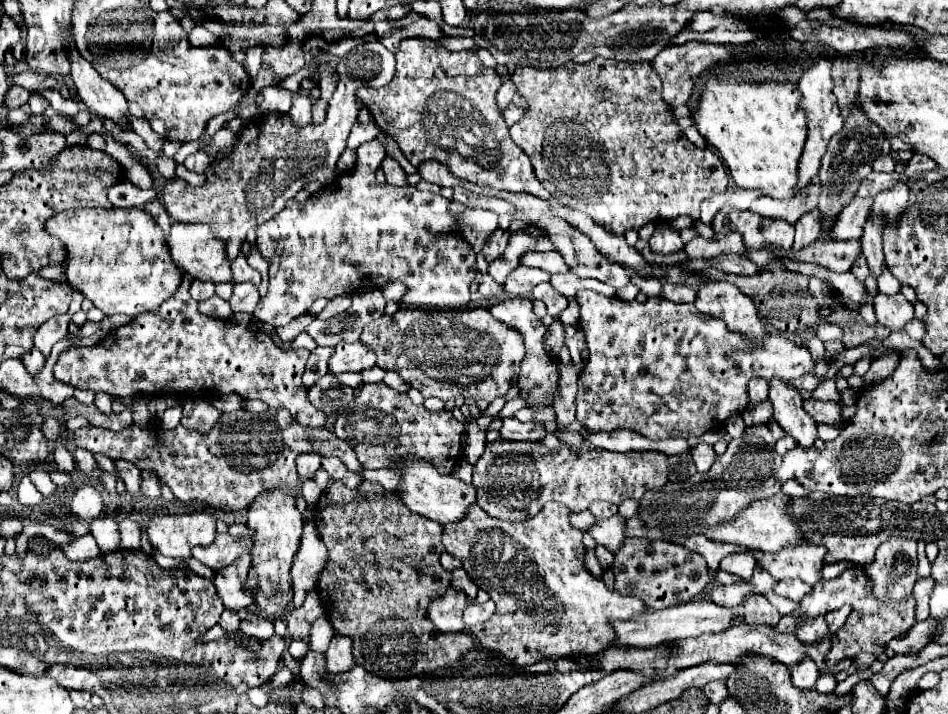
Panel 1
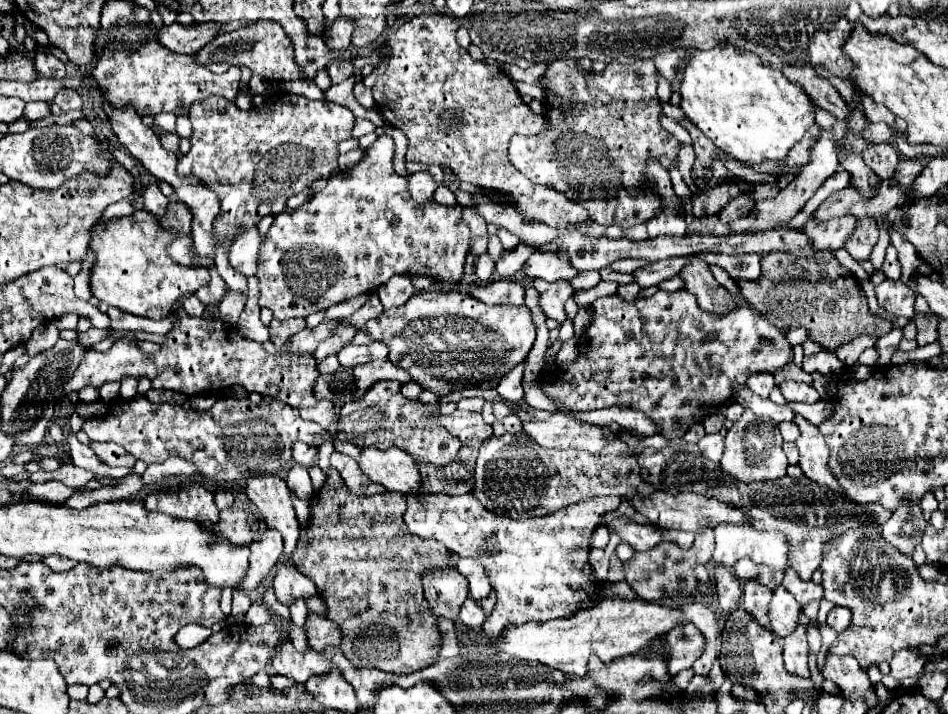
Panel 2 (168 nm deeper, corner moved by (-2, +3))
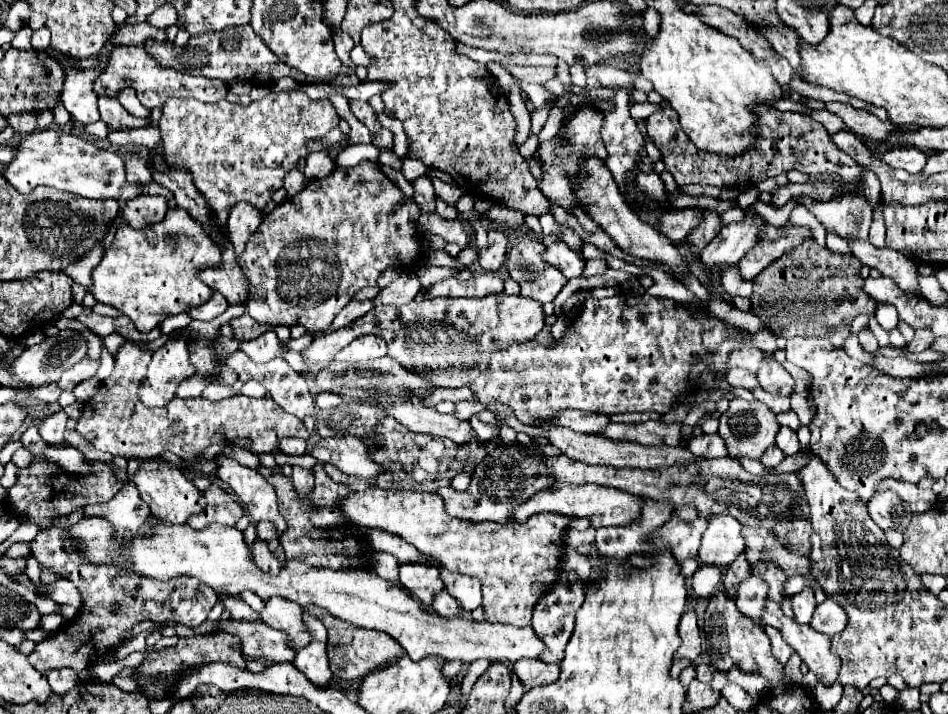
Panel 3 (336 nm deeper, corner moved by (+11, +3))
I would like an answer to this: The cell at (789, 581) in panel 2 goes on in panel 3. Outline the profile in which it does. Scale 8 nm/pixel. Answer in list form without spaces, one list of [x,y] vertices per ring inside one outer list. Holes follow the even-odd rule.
[[[806,587],[804,591],[788,597],[790,603],[792,603],[792,609],[794,609],[794,619],[798,623],[810,623],[812,619],[812,613],[816,609],[816,601],[814,601],[814,591],[810,587]]]

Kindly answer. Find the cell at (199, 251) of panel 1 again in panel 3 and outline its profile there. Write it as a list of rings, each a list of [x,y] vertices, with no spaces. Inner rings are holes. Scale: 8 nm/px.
[[[138,195],[136,199],[130,199],[124,205],[124,221],[132,229],[150,227],[164,219],[168,211],[168,203],[164,197],[150,197],[150,195]]]

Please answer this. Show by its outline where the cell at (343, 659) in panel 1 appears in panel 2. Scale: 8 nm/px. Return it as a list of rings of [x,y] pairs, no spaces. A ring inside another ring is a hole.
[[[307,611],[305,617],[305,635],[309,645],[317,651],[323,649],[323,645],[339,645],[339,627],[335,627],[335,623],[327,617],[319,617],[317,613]]]

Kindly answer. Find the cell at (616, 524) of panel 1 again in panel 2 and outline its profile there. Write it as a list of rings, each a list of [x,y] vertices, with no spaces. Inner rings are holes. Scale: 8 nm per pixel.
[[[621,517],[607,525],[609,531],[617,531],[621,535],[621,541],[629,543],[635,551],[649,551],[655,545],[663,543],[661,531],[653,525],[637,525],[629,521],[627,517]]]

